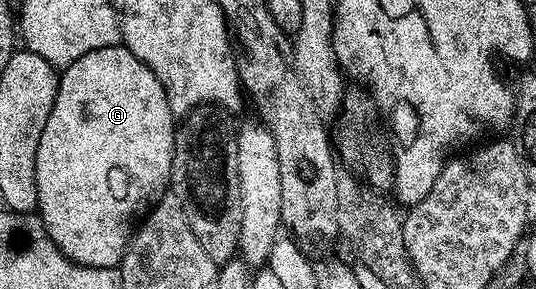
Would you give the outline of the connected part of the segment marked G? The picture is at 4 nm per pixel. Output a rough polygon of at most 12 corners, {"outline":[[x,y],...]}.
{"outline":[[122,45],[62,68],[37,214],[118,267],[171,186],[177,117]]}

